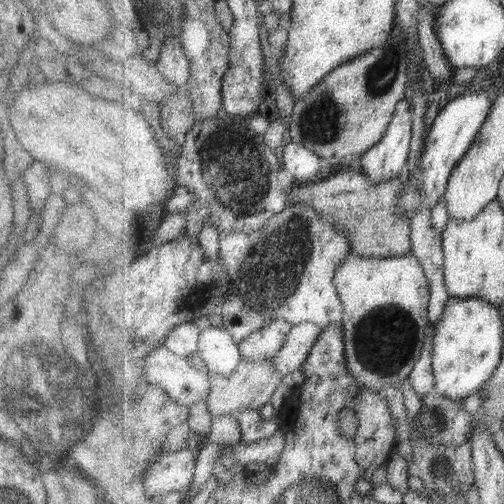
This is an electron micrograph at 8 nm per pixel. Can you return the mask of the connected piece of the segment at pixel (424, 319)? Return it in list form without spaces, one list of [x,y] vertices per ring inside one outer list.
[[[409,253],[398,257],[350,254],[334,278],[344,304],[342,326],[346,365],[358,386],[379,392],[408,380],[420,359],[429,324],[432,285],[420,260]]]

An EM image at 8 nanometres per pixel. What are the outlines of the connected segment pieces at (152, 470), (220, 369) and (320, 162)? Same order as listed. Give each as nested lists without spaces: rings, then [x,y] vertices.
[[[183,446],[179,452],[159,452],[147,466],[143,476],[147,496],[163,497],[169,492],[183,492],[193,485],[197,455]]]
[[[208,326],[201,329],[197,356],[204,362],[208,372],[231,376],[243,359],[240,344],[223,326]]]
[[[287,142],[282,146],[283,169],[292,173],[294,182],[299,185],[311,184],[322,177],[331,162],[315,154],[299,142]]]

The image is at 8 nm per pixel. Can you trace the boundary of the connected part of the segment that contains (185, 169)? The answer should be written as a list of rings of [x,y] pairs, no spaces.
[[[227,112],[215,115],[209,120],[197,120],[194,127],[186,134],[185,144],[182,144],[178,167],[175,168],[175,179],[178,186],[187,188],[196,196],[196,200],[187,209],[186,221],[181,234],[182,237],[192,236],[198,238],[206,224],[210,222],[217,230],[252,233],[265,228],[265,224],[275,215],[287,214],[289,198],[279,186],[279,160],[275,152],[265,144],[263,136],[259,136],[253,128],[241,124],[241,120],[247,117],[231,115]]]

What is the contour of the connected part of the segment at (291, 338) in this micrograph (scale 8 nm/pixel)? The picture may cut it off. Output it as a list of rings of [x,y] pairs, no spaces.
[[[302,322],[289,331],[283,348],[274,358],[274,366],[283,377],[300,370],[311,354],[321,330],[323,328],[314,322]]]

